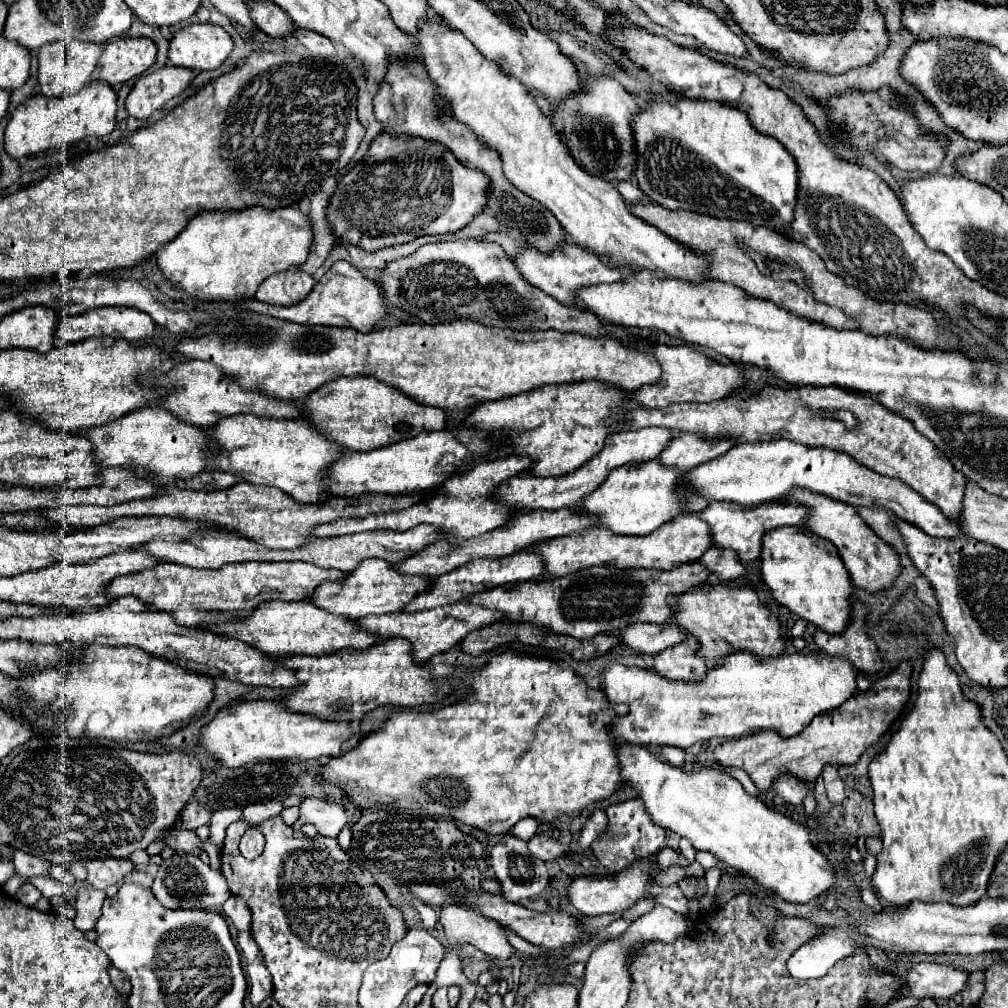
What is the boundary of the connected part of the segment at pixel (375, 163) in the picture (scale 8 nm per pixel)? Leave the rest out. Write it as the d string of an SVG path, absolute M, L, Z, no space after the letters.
M380 132L368 154L338 182L328 206L328 222L342 242L376 252L426 234L458 232L482 212L490 186L482 170L466 168L440 142Z

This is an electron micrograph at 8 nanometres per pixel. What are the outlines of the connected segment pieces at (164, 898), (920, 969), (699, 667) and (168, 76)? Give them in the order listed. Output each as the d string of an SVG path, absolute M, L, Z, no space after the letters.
M174 854L172 858L164 860L160 864L160 870L154 878L152 890L158 898L158 902L164 908L204 908L204 910L218 910L228 898L230 888L224 880L224 874L218 870L212 870L208 864L204 864L194 854Z
M924 962L912 966L906 972L906 980L908 980L908 990L914 998L948 1000L966 988L970 980L970 972L950 964Z
M690 636L674 648L666 648L664 652L656 654L654 668L668 680L702 680L708 672L708 666L698 650L700 642Z
M164 66L156 72L142 74L126 98L126 110L134 118L148 118L168 100L182 94L194 78L194 72L178 66Z

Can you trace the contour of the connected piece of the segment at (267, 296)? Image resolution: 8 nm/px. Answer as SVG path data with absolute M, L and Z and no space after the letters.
M290 268L266 278L256 292L256 300L266 304L292 306L298 304L298 300L304 300L304 296L312 290L312 284L314 278L310 274L298 268Z

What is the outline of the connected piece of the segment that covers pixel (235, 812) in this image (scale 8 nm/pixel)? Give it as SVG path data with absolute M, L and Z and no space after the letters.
M240 806L216 810L214 816L212 816L212 820L210 820L210 838L212 838L212 842L218 844L218 846L222 846L226 828L228 828L232 822L236 822L240 816L242 816L242 808L240 808Z

